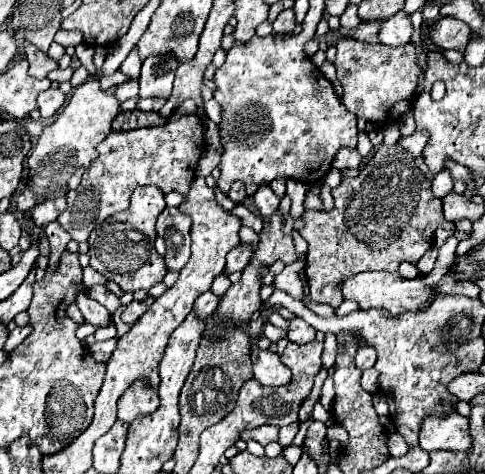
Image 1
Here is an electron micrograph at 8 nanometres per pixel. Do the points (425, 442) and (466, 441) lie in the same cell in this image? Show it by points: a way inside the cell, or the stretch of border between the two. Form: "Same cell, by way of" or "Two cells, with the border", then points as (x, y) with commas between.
Same cell, by way of (464, 442)

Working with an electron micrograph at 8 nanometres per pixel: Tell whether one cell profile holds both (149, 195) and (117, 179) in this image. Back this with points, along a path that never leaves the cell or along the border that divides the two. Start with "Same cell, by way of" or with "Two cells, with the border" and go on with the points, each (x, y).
Two cells, with the border (88, 241), (95, 226), (104, 222), (113, 214), (127, 210), (130, 206), (131, 194), (138, 187), (153, 185), (160, 188), (164, 193)

